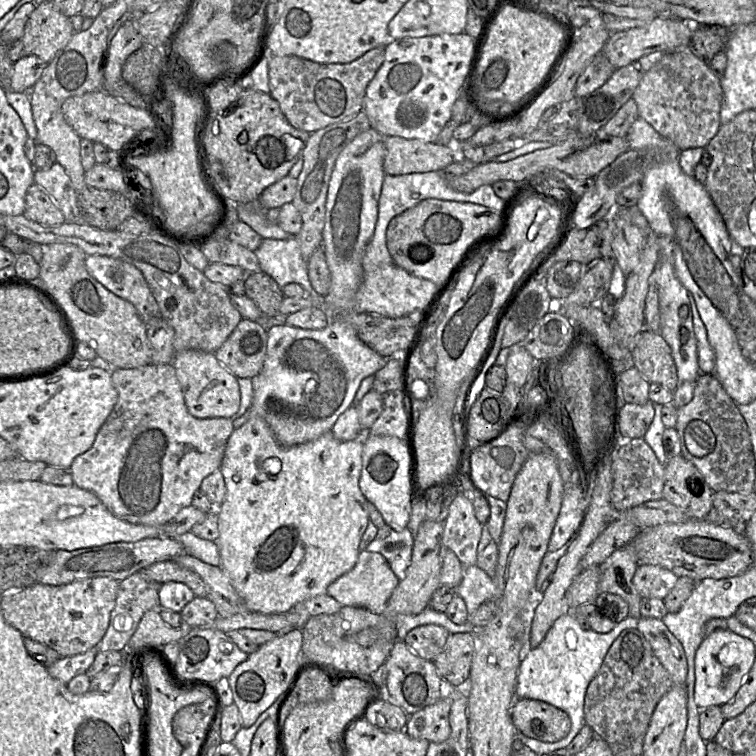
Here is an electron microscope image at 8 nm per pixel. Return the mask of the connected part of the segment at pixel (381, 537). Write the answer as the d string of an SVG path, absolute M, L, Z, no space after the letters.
M388 525L378 529L375 539L365 551L377 552L385 557L390 568L401 581L412 558L414 536L408 528L396 531Z

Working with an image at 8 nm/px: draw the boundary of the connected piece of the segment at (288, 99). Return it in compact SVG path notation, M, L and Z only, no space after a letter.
M385 46L373 48L350 63L317 63L293 55L270 56L270 95L279 103L281 111L294 128L311 134L331 124L350 120L364 111L367 86L381 67L384 56Z

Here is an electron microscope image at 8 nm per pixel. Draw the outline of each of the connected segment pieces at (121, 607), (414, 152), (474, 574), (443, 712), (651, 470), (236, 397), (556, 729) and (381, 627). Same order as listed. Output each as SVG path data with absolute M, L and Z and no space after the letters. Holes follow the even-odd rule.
M140 571L119 581L115 606L110 615L107 631L101 641L96 645L99 652L124 650L144 614L151 609L161 608L159 600L161 584L148 579Z
M399 136L385 137L384 144L383 169L387 175L443 170L456 160L457 155L457 147Z
M476 565L466 566L462 580L456 587L456 594L464 600L470 614L484 602L496 597L496 584L481 568Z
M441 697L435 704L409 716L406 733L412 738L427 740L430 743L444 742L451 733L449 723L451 705L450 697Z
M643 437L619 440L610 457L613 479L611 504L616 511L625 511L648 501L663 498L665 463L658 460Z
M184 350L174 354L172 363L188 412L199 419L232 418L239 410L241 392L238 379L215 357L214 353Z
M516 698L511 719L517 732L541 742L557 742L571 729L566 712L540 700Z
M342 606L333 614L311 616L302 627L302 634L300 666L317 666L338 673L368 678L372 678L371 674L386 663L390 651L398 640L395 621L386 619L383 614L375 614L365 608L355 606ZM364 629L377 630L377 640L369 646L362 646L353 640L354 634Z

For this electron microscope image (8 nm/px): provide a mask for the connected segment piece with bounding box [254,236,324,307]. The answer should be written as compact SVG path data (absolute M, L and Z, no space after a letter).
M294 236L285 240L263 239L254 253L259 259L261 271L271 276L281 288L291 283L297 283L304 288L308 297L316 304L323 307L324 296L315 292L309 280L308 265L302 256L300 243L297 237Z

